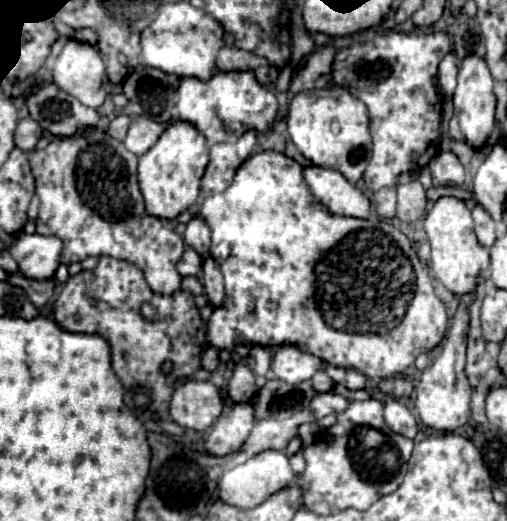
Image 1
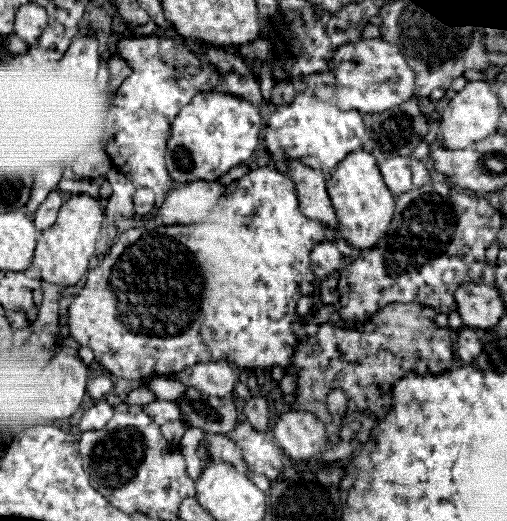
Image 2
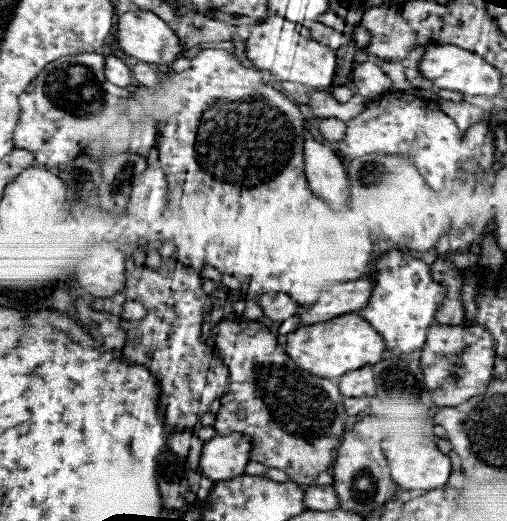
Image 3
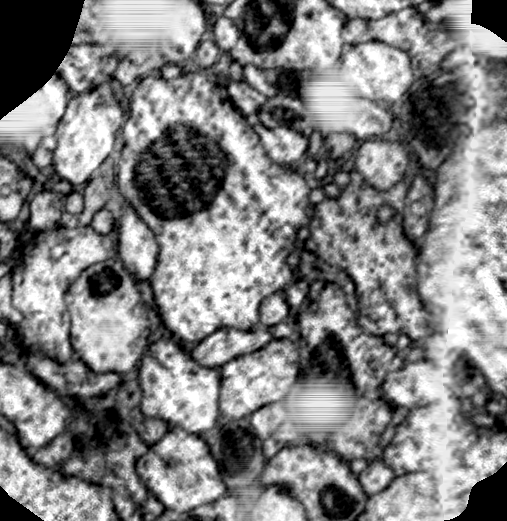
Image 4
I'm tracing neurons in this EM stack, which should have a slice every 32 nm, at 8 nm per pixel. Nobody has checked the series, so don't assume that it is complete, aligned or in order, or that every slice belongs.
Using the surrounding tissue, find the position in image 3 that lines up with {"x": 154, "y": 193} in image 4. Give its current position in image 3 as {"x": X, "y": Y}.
{"x": 276, "y": 140}

